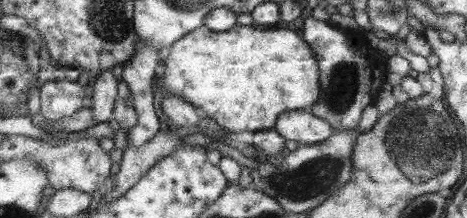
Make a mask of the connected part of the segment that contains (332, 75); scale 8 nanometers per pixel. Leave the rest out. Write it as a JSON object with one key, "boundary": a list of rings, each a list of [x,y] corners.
{"boundary":[[[311,16],[303,20],[301,35],[305,35],[304,42],[313,47],[313,55],[321,59],[321,99],[317,99],[317,107],[305,111],[332,124],[334,130],[353,129],[363,107],[371,105],[381,91],[387,73],[386,59],[377,60],[377,50],[366,43],[362,32],[345,35],[343,29],[337,31],[325,21]]]}

